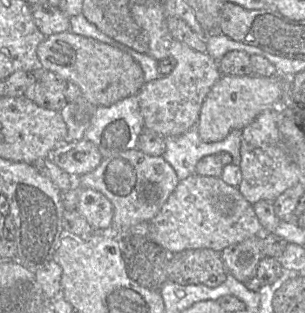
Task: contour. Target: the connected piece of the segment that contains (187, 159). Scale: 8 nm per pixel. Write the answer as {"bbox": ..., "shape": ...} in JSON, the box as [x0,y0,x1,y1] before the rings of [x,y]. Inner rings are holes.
{"bbox":[162,127,241,181],"shape":[[[193,127],[184,134],[177,136],[168,136],[164,138],[166,150],[162,157],[173,167],[179,181],[187,178],[195,173],[198,161],[208,155],[219,153],[229,153],[232,156],[233,164],[239,166],[240,164],[240,145],[241,145],[241,131],[232,130],[228,136],[217,142],[205,142],[198,133],[197,127]]]}

